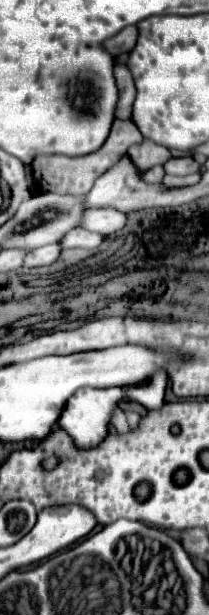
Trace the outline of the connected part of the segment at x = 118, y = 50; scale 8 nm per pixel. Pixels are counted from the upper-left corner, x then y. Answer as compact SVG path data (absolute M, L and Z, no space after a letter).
M126 26L112 40L104 42L104 48L112 56L124 56L124 54L128 54L136 46L136 40L138 40L138 28L136 26Z

